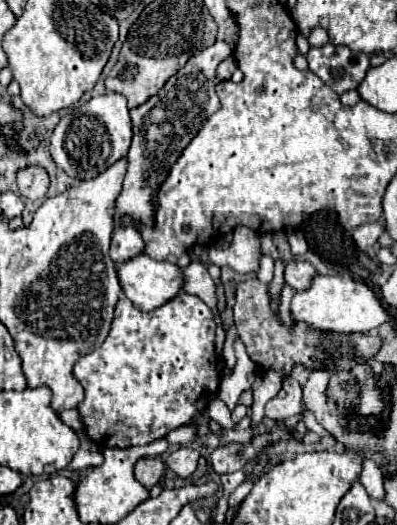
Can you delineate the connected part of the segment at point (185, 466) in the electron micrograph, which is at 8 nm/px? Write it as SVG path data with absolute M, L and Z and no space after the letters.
M180 447L178 451L170 453L170 457L166 459L166 467L172 469L178 477L190 477L196 471L198 457L200 457L198 451L190 447Z

